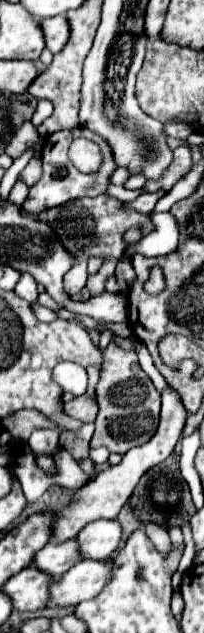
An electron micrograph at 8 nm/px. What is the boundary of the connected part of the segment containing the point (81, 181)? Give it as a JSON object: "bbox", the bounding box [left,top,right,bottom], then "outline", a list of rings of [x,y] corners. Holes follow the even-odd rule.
{"bbox":[23,127,115,215],"outline":[[[77,127],[77,129],[71,129],[71,131],[57,131],[57,133],[51,133],[49,137],[45,137],[45,147],[43,147],[43,153],[41,153],[41,159],[43,159],[43,175],[41,179],[29,189],[29,197],[23,201],[23,211],[25,213],[31,213],[31,215],[39,215],[41,211],[45,209],[51,209],[51,207],[59,207],[67,201],[73,201],[73,199],[79,199],[79,197],[97,197],[101,193],[105,193],[107,185],[109,185],[109,177],[111,173],[115,171],[115,163],[111,159],[111,151],[107,147],[107,143],[103,143],[103,139],[99,139],[99,135],[87,131],[85,127]],[[75,137],[87,137],[95,143],[99,143],[101,147],[101,155],[103,155],[103,163],[101,163],[101,169],[97,173],[91,173],[91,175],[85,175],[85,173],[79,173],[69,157],[67,157],[67,149],[71,145],[71,139]]]}

